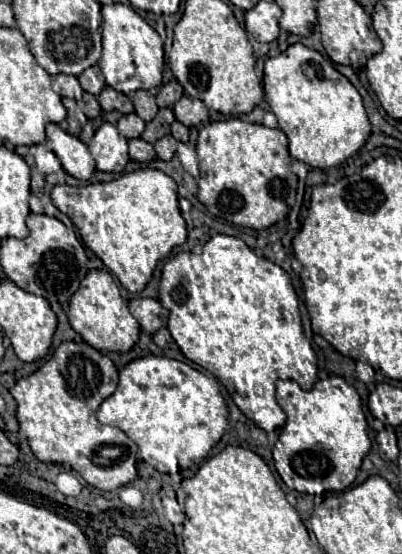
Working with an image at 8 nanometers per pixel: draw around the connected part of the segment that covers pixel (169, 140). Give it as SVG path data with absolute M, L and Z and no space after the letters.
M164 135L164 137L158 139L156 145L154 145L156 157L162 159L162 161L170 161L172 155L176 153L176 145L178 145L178 141L176 141L172 135Z

